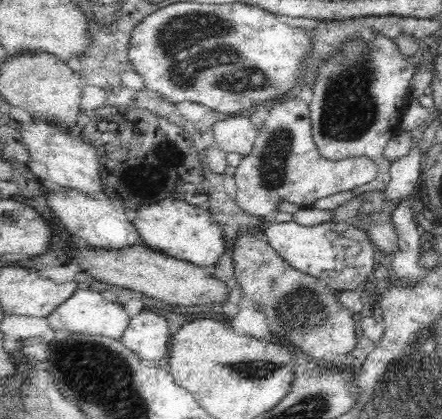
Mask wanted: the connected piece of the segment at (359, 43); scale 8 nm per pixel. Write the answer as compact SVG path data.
M382 35L348 39L338 55L320 65L318 81L314 85L314 99L309 103L312 141L318 154L332 162L364 156L372 160L377 167L376 177L370 183L364 183L350 190L353 196L358 197L371 190L385 190L389 184L391 163L382 158L382 149L400 130L402 111L412 99L409 94L411 79L418 67L417 57L406 59L399 53L395 43Z

